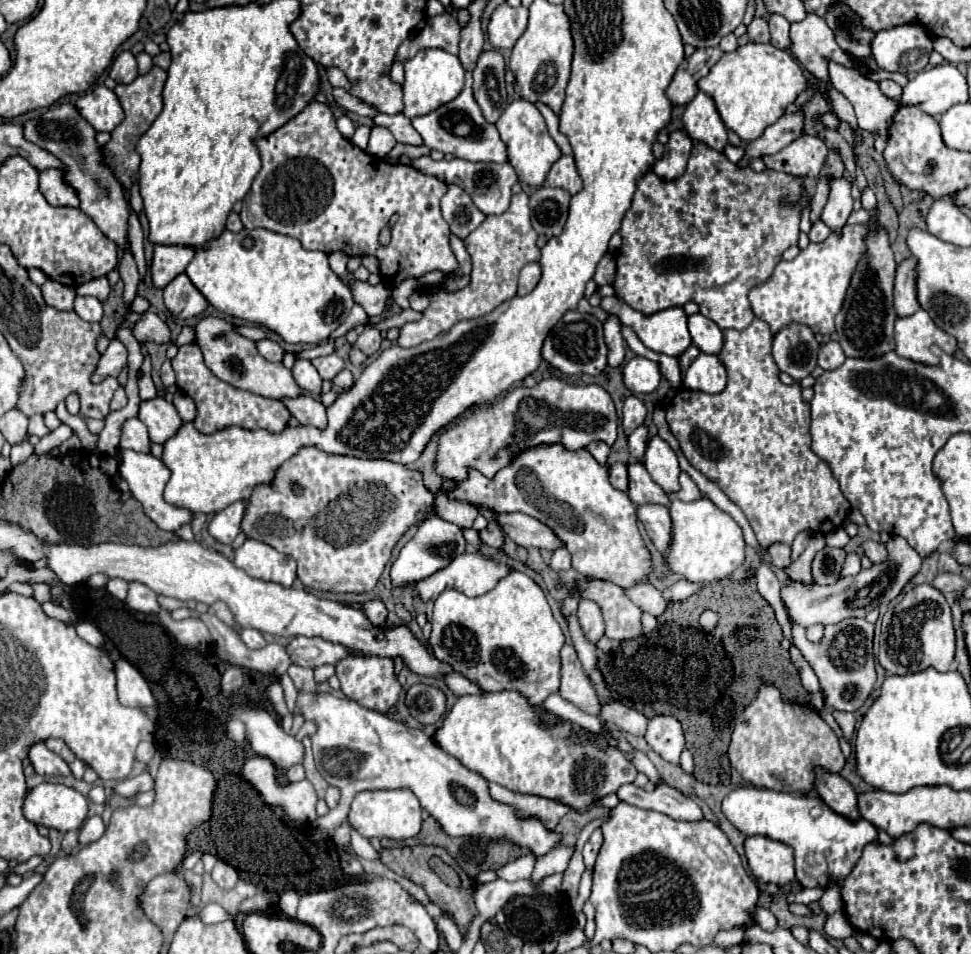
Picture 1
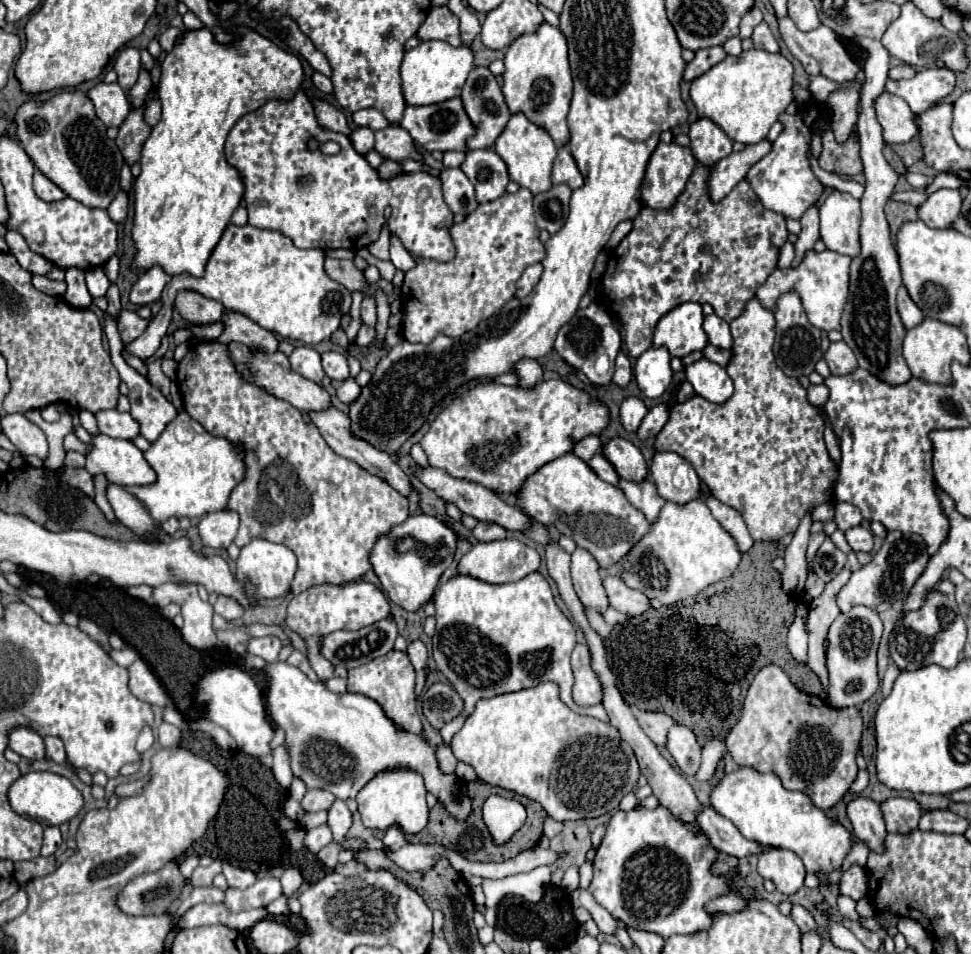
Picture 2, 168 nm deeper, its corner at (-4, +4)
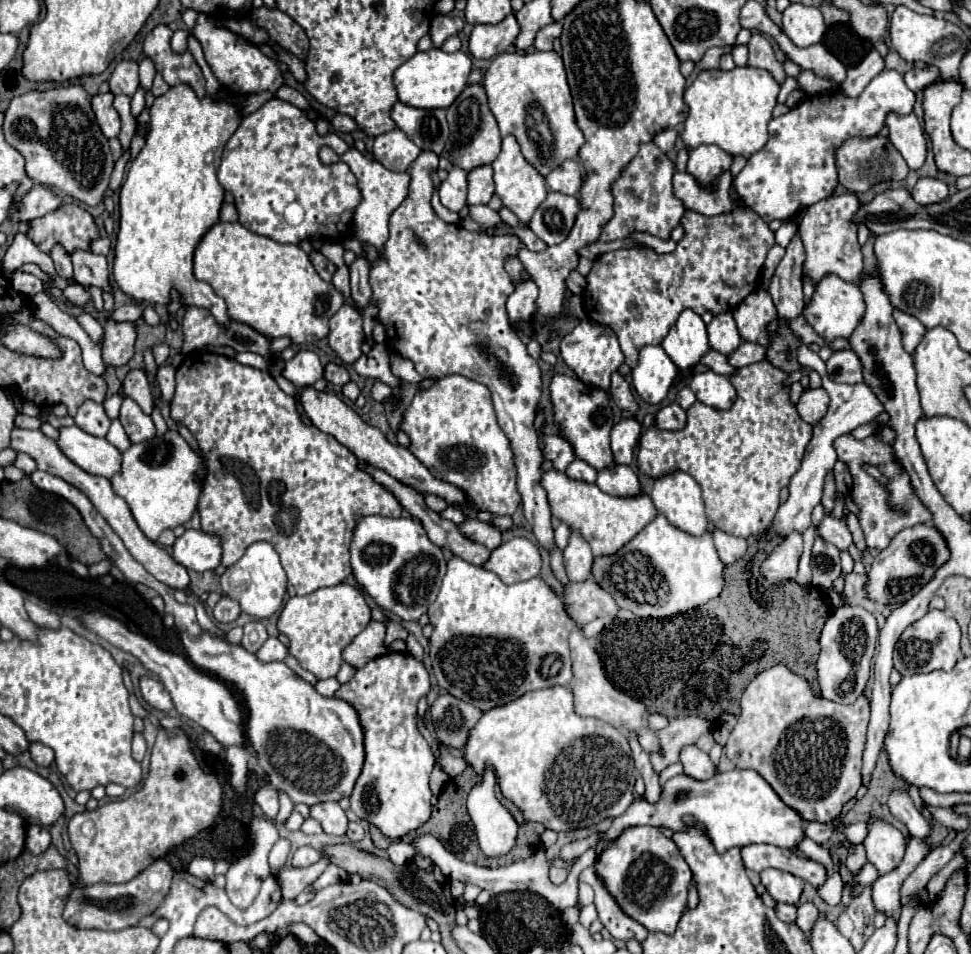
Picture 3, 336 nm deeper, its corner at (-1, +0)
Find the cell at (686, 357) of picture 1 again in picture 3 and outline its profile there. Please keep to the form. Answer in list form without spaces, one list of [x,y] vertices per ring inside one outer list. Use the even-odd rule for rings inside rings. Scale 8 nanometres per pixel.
[[[741,343],[733,353],[727,355],[729,365],[735,369],[745,367],[749,363],[757,363],[761,359],[765,359],[765,347],[757,347],[753,343]]]

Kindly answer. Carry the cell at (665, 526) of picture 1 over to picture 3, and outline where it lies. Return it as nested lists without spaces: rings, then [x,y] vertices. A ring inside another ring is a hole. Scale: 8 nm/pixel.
[[[615,465],[599,471],[597,487],[615,497],[639,497],[643,495],[643,487],[639,483],[637,473],[629,465]]]

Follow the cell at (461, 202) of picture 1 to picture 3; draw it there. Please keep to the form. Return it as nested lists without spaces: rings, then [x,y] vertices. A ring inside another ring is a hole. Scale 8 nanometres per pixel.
[[[459,167],[449,171],[449,177],[439,187],[441,203],[449,209],[459,213],[467,205],[467,173]]]

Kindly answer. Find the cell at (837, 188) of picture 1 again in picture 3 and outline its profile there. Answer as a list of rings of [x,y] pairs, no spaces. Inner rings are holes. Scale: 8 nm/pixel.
[[[841,193],[811,205],[803,215],[799,225],[799,235],[807,251],[807,261],[803,265],[803,271],[813,281],[819,281],[825,273],[835,273],[849,283],[859,279],[863,271],[863,255],[861,255],[861,245],[857,241],[857,223],[855,223],[857,211],[859,211],[859,199],[853,193]]]

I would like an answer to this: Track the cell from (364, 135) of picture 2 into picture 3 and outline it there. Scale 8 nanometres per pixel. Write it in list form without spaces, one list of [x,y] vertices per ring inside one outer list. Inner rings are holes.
[[[349,147],[349,151],[345,155],[341,155],[341,159],[355,173],[355,177],[359,181],[361,195],[363,195],[363,201],[359,203],[359,207],[355,211],[355,221],[353,221],[353,229],[355,231],[353,231],[353,237],[359,239],[361,243],[371,243],[383,255],[385,243],[389,239],[389,217],[405,201],[405,197],[409,195],[411,175],[407,175],[407,173],[395,173],[395,171],[389,173],[389,169],[385,169],[377,161],[369,161],[355,147]]]

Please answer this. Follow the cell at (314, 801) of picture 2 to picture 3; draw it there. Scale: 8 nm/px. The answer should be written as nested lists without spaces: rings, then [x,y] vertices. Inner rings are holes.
[[[317,803],[311,807],[311,817],[323,825],[323,831],[329,835],[345,835],[347,815],[339,803]]]

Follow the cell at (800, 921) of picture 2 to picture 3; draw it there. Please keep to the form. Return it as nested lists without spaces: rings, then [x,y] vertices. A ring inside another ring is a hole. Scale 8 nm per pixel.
[[[777,903],[775,913],[777,913],[777,917],[779,917],[781,921],[785,921],[785,923],[795,923],[795,919],[797,919],[797,907],[795,907],[795,905]]]

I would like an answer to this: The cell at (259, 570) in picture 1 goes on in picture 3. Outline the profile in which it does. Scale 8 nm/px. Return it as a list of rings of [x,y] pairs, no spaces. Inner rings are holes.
[[[265,541],[249,545],[245,555],[237,563],[227,567],[227,571],[221,575],[221,587],[231,599],[235,599],[241,605],[245,613],[257,619],[271,617],[283,605],[283,595],[287,587],[287,575],[275,547]]]

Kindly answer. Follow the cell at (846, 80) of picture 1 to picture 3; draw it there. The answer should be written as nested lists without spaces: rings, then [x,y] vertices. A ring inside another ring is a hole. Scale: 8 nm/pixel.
[[[891,111],[891,113],[887,113],[885,125],[889,129],[889,141],[903,155],[907,165],[911,169],[919,169],[925,163],[927,145],[925,145],[925,135],[923,135],[923,129],[921,129],[917,117],[913,113],[897,115]]]

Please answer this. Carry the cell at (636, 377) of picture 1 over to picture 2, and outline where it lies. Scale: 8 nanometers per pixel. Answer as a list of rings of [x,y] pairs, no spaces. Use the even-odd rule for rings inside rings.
[[[650,347],[634,363],[634,377],[642,395],[656,399],[672,381],[670,353],[666,347]]]

